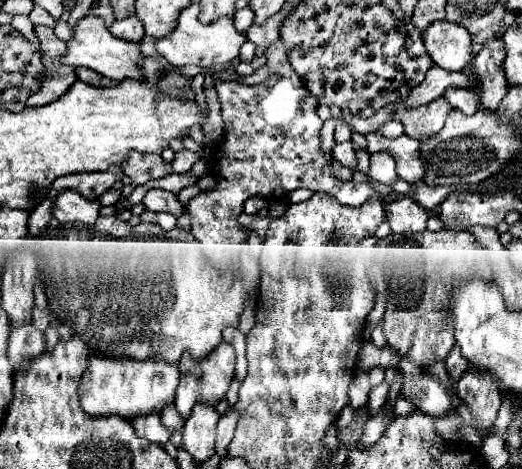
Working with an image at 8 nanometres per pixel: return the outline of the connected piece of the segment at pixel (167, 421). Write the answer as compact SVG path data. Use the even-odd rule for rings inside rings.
M169 404L169 406L165 406L165 410L161 410L161 422L163 422L169 430L179 430L185 420L179 416L179 412L175 410L175 406Z

